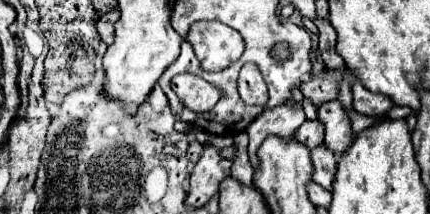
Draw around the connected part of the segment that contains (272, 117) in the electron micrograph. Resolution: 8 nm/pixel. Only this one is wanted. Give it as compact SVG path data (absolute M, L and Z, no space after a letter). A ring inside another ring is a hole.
M297 101L293 107L265 109L245 129L249 135L249 153L255 153L259 149L259 143L269 135L291 137L291 133L295 133L303 121L305 121L305 115L301 109L301 101Z

